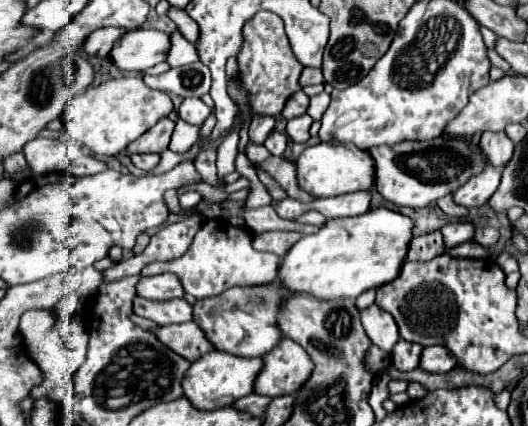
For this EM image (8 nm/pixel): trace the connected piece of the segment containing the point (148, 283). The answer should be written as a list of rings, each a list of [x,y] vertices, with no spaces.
[[[158,274],[150,278],[142,278],[138,284],[138,296],[148,300],[172,300],[184,298],[184,288],[174,274]]]

